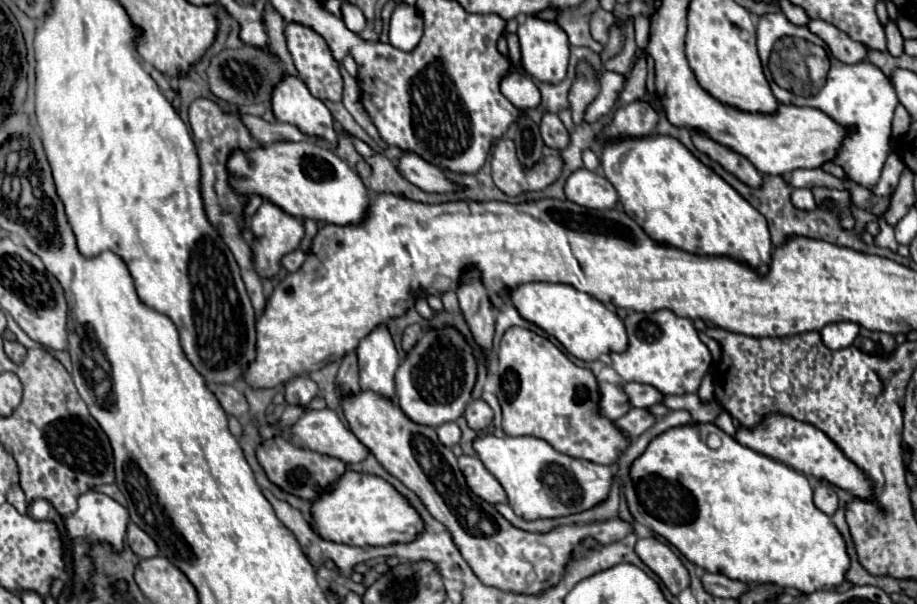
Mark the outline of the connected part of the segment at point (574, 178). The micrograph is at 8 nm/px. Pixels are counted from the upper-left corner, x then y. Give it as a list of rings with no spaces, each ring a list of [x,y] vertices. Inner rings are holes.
[[[578,169],[564,183],[566,199],[586,209],[612,209],[618,201],[618,193],[612,183],[594,171]]]

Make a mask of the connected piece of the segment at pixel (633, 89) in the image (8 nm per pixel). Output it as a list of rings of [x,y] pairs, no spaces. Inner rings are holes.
[[[636,59],[630,71],[630,79],[626,87],[620,91],[620,101],[622,103],[640,101],[644,93],[646,93],[646,59]]]

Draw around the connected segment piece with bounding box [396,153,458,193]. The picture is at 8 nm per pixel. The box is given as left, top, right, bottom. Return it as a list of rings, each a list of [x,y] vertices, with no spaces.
[[[404,153],[402,157],[398,157],[396,161],[396,169],[398,173],[410,181],[412,185],[420,187],[422,191],[436,191],[436,193],[448,193],[458,189],[456,185],[452,185],[442,171],[438,171],[434,165],[428,165],[422,157],[416,157],[414,153]]]

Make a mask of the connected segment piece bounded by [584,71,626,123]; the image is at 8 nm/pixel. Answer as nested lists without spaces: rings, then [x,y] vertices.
[[[604,71],[600,77],[600,95],[588,107],[584,119],[588,123],[592,123],[592,121],[600,119],[602,115],[606,115],[614,107],[614,103],[618,99],[618,91],[624,87],[624,83],[626,83],[624,75],[620,75],[616,71]]]

